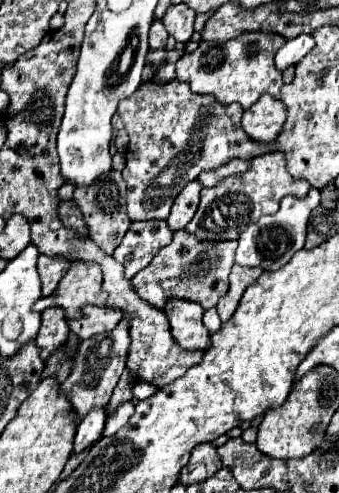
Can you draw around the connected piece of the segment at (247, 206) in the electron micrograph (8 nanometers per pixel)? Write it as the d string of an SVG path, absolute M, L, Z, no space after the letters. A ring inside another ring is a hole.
M282 151L264 153L260 157L252 159L252 167L246 173L232 175L216 183L214 187L204 187L200 205L192 221L186 225L188 233L194 233L198 241L226 241L226 239L238 239L240 231L248 227L248 223L256 223L262 215L272 215L278 211L282 197L294 195L298 199L304 199L308 195L310 183L308 181L294 181L290 173L286 171L286 159Z

